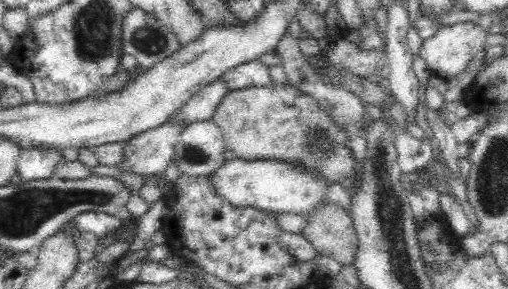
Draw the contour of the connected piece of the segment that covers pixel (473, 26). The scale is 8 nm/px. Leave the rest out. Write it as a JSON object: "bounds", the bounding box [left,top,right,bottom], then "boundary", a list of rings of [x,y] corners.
{"bounds":[419,21,488,80],"boundary":[[[478,21],[461,22],[449,27],[440,27],[438,31],[423,41],[419,55],[424,59],[427,69],[439,80],[454,78],[462,73],[478,51],[482,51],[488,32],[480,27]]]}

